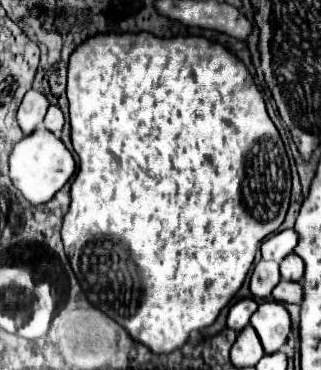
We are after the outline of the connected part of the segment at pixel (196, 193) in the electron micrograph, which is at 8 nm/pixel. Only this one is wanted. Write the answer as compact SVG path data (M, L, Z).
M105 34L105 38L89 38L85 46L79 46L69 60L67 74L67 98L71 118L71 142L79 156L79 170L71 184L71 206L63 218L61 238L71 268L87 296L87 300L103 314L113 318L127 334L147 346L153 354L171 354L181 348L193 330L211 326L219 312L231 302L241 288L247 272L253 266L257 246L269 234L277 232L285 220L289 208L291 174L289 158L277 128L273 126L261 92L257 90L247 68L223 46L205 38L157 38L153 34Z

